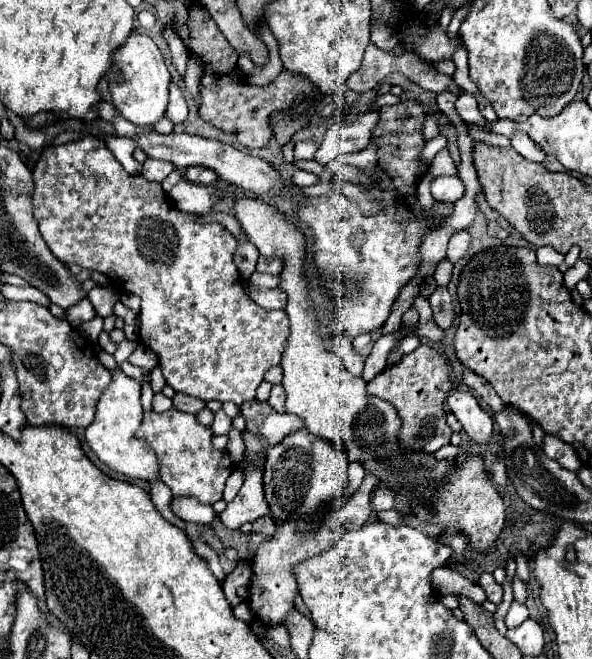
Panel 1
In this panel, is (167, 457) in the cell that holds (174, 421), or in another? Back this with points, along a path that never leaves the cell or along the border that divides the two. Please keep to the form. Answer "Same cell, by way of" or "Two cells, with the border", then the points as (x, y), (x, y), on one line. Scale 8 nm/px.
Same cell, by way of (182, 435), (168, 458)

